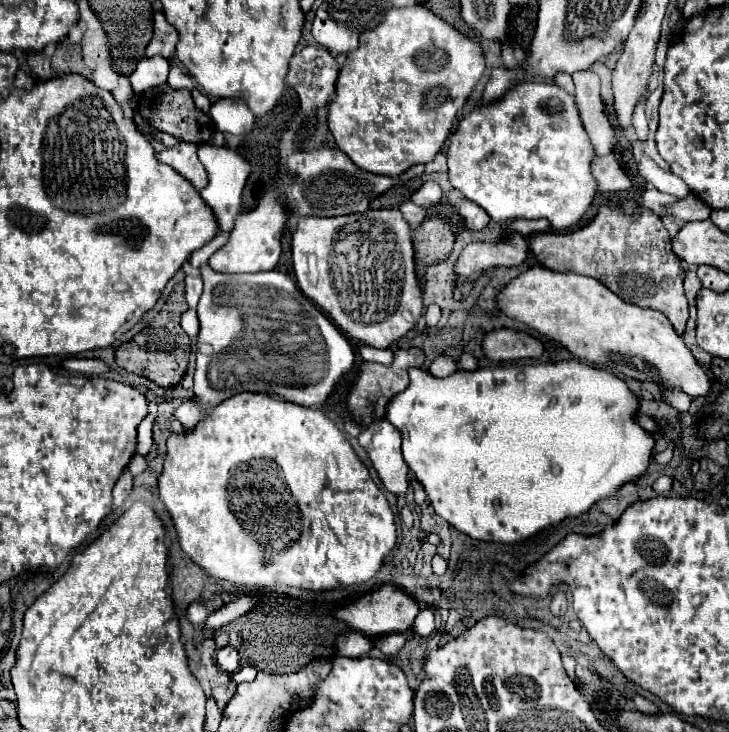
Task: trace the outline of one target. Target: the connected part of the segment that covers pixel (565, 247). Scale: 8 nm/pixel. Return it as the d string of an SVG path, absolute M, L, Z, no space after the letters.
M602 206L598 216L580 230L530 236L530 248L546 268L596 278L624 302L660 310L672 322L676 334L684 334L688 320L688 300L682 286L684 268L672 254L670 234L654 210L642 206L638 214L630 218L620 210Z

